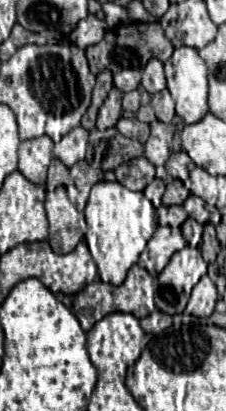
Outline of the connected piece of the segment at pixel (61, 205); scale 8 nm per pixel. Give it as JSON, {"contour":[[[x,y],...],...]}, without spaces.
{"contour":[[[65,187],[47,191],[45,211],[49,219],[47,243],[57,255],[71,253],[77,247],[77,243],[83,239],[83,233],[79,229],[79,213],[75,205],[67,199]]]}

